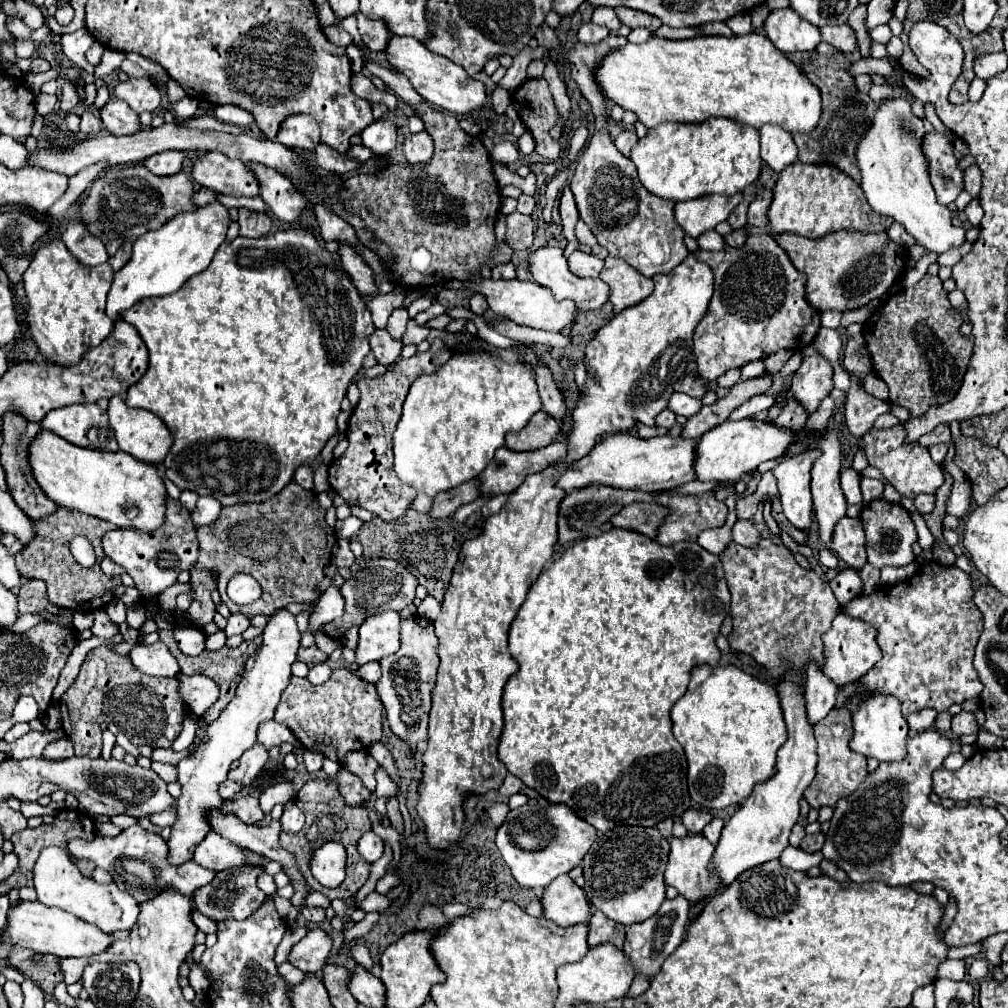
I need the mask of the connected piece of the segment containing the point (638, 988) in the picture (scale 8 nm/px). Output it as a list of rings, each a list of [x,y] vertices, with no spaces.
[[[635,977],[633,979],[633,985],[631,985],[631,989],[629,989],[629,993],[627,993],[627,997],[637,997],[637,995],[641,995],[641,993],[645,993],[647,989],[649,989],[649,979],[645,979],[645,977]]]

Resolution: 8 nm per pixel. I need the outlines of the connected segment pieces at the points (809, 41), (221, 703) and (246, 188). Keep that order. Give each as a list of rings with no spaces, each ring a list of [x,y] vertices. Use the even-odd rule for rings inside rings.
[[[791,7],[771,11],[763,29],[771,43],[787,55],[795,51],[813,51],[821,41],[819,29],[799,17]]]
[[[161,629],[159,631],[159,637],[161,637],[161,641],[169,647],[169,651],[175,655],[175,659],[177,659],[177,663],[179,663],[179,667],[181,667],[181,673],[185,673],[185,675],[193,675],[193,673],[205,673],[207,677],[211,677],[217,685],[219,685],[219,689],[221,689],[221,695],[219,695],[219,699],[209,707],[209,713],[203,713],[201,715],[201,719],[205,721],[205,727],[201,727],[201,729],[197,729],[197,737],[195,737],[195,741],[193,741],[193,745],[199,745],[203,739],[205,739],[205,729],[207,729],[207,725],[209,723],[213,723],[217,717],[219,717],[219,713],[221,713],[221,709],[231,701],[231,697],[233,697],[233,693],[235,693],[235,687],[237,687],[237,683],[239,683],[239,679],[241,679],[241,673],[243,673],[243,669],[245,669],[245,661],[259,649],[259,645],[261,645],[261,637],[257,637],[257,639],[251,639],[251,641],[243,641],[239,647],[235,647],[235,649],[231,649],[231,647],[223,647],[223,649],[219,649],[219,651],[203,651],[203,653],[199,653],[197,657],[189,657],[189,655],[185,655],[185,653],[181,653],[179,649],[177,649],[177,643],[175,643],[175,639],[173,639],[173,631],[171,629]]]
[[[221,153],[201,155],[193,165],[193,181],[231,197],[259,195],[257,175],[245,163],[233,161]]]

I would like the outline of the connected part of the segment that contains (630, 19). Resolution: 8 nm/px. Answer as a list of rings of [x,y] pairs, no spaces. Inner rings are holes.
[[[615,7],[615,13],[619,15],[621,23],[635,29],[635,27],[645,27],[651,33],[655,33],[657,27],[661,27],[661,21],[649,13],[637,11],[637,9],[629,9],[629,7]]]

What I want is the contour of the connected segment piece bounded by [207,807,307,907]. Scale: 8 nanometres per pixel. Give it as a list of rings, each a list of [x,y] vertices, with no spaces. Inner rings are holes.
[[[221,807],[211,809],[211,811],[207,813],[207,821],[209,821],[211,829],[213,829],[215,833],[219,833],[221,837],[225,837],[227,841],[233,841],[233,843],[235,843],[235,845],[239,845],[239,847],[247,847],[247,849],[251,849],[251,851],[255,851],[255,853],[259,853],[259,855],[265,855],[267,859],[279,861],[279,863],[283,865],[283,871],[289,875],[291,885],[295,887],[295,895],[293,895],[291,903],[293,903],[295,907],[303,905],[307,883],[305,883],[305,879],[301,877],[301,873],[299,873],[297,865],[295,865],[293,855],[291,855],[291,853],[287,853],[287,851],[285,851],[285,849],[279,845],[279,833],[281,833],[281,825],[279,825],[279,821],[271,821],[269,825],[263,825],[263,827],[245,825],[243,821],[237,821],[237,817],[233,817],[233,813],[223,813],[223,809],[221,809]]]

